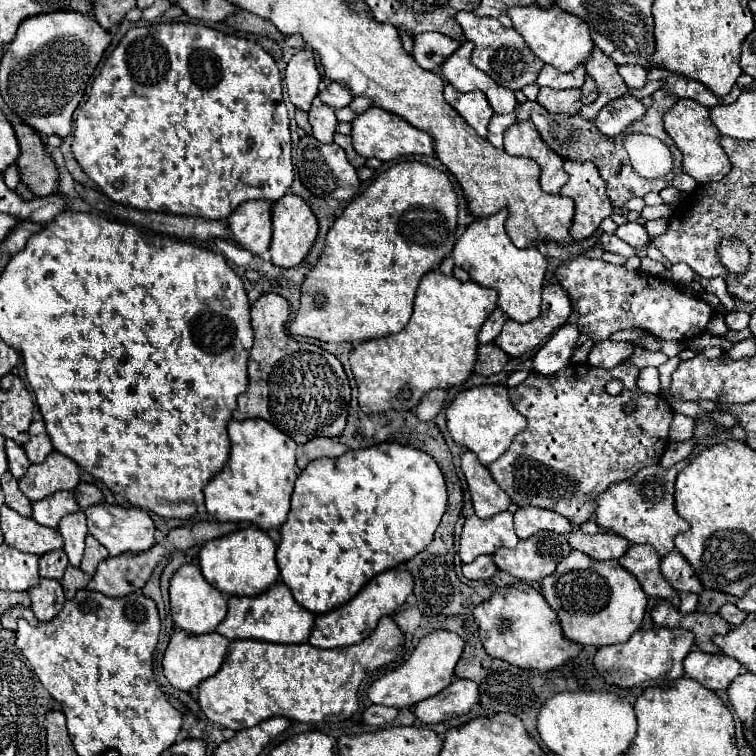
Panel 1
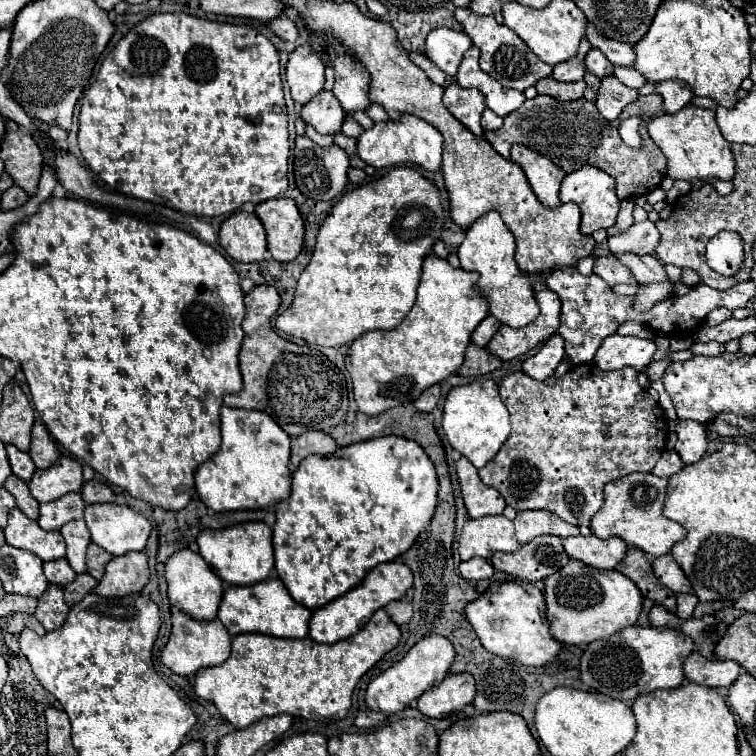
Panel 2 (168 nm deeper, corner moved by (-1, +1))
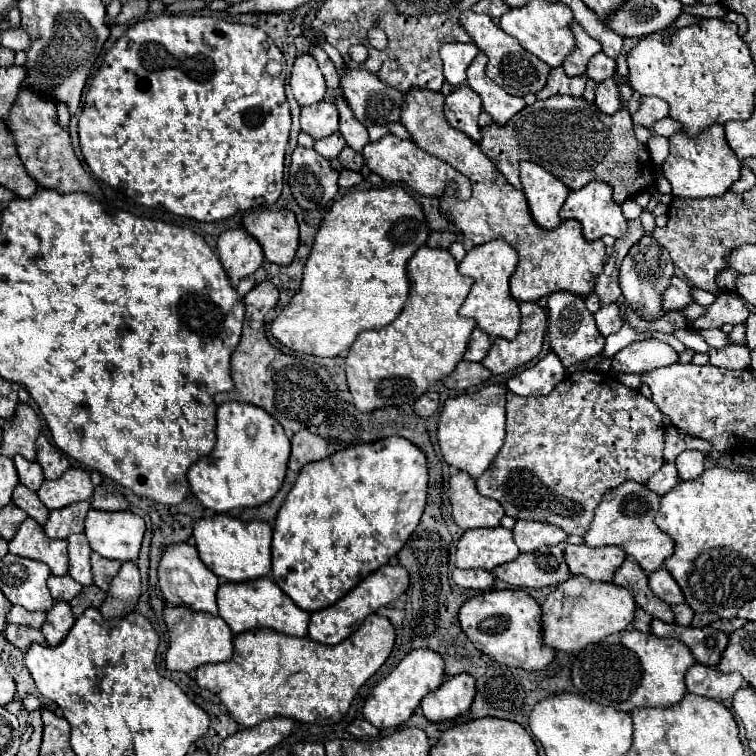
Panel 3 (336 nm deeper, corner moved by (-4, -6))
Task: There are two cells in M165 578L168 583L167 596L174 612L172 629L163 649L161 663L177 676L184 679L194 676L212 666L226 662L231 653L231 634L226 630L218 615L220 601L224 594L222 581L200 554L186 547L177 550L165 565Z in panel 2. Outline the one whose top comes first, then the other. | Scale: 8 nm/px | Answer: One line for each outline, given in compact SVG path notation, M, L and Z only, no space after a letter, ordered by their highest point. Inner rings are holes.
M186 547L177 550L165 565L165 578L168 583L167 596L172 610L188 614L197 622L210 622L217 618L220 601L224 594L222 581L200 554Z
M174 611L171 614L172 629L163 649L161 650L161 663L167 666L177 676L184 679L194 676L212 666L220 666L226 662L231 653L231 634L226 630L219 618L210 622L197 622L188 614Z

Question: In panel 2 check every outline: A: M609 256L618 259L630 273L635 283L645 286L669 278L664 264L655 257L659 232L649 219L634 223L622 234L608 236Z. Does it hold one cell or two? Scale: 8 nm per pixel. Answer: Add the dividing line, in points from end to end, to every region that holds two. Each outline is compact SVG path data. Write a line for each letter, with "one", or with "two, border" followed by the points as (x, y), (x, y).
A: two, border (610, 251), (632, 252), (654, 255)

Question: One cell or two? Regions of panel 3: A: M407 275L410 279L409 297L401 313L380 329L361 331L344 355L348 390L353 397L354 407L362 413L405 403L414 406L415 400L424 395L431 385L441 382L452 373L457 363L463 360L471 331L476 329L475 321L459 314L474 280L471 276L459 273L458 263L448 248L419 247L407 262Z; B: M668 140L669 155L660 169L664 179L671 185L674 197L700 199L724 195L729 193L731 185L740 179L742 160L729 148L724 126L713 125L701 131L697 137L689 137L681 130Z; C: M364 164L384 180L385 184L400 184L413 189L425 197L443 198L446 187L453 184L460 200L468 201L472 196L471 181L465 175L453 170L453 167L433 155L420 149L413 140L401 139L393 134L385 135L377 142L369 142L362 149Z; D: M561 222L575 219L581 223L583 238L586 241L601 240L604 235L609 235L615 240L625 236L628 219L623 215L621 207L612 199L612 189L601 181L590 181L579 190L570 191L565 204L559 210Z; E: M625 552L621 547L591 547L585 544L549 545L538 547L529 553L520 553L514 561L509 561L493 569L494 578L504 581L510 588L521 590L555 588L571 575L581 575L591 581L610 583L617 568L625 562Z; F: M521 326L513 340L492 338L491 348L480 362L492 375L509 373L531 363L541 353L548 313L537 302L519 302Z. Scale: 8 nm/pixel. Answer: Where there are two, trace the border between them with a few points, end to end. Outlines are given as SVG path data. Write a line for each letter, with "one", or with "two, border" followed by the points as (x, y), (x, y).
A: one
B: one
C: one
D: one
E: two, border (564, 545), (563, 558), (571, 574)
F: one

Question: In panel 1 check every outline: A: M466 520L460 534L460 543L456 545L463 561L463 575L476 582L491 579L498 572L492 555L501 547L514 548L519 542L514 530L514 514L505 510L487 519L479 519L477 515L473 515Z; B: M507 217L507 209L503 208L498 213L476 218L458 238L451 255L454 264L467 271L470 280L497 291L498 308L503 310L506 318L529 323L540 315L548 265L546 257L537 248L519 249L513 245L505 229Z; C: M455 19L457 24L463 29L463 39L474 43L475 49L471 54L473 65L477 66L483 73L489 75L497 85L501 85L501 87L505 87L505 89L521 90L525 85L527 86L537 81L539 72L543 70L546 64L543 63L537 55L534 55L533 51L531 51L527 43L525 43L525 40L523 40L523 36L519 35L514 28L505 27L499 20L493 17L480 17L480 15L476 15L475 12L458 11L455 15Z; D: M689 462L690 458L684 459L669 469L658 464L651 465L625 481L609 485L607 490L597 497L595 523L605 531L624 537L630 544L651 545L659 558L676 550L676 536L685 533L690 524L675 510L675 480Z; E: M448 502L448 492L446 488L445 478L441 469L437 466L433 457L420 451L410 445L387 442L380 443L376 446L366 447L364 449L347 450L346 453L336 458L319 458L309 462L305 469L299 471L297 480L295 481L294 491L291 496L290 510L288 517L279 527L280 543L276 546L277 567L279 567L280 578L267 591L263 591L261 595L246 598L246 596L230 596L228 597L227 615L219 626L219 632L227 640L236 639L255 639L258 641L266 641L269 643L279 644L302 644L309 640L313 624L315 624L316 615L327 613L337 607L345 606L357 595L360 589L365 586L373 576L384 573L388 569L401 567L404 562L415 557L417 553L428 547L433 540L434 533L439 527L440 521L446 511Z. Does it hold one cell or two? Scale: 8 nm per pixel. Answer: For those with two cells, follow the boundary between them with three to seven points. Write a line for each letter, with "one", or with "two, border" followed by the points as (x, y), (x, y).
A: two, border (491, 556), (489, 554), (480, 554), (470, 562), (463, 564)
B: one
C: one
D: one
E: two, border (279, 581), (288, 588), (292, 596), (299, 603), (315, 615)

